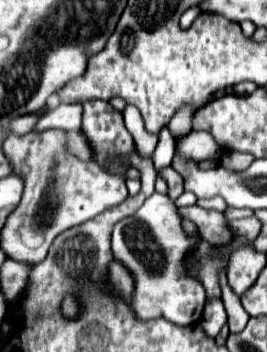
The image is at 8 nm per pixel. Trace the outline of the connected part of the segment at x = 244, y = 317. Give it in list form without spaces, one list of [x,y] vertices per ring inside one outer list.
[[[226,272],[220,274],[220,286],[222,286],[222,302],[224,302],[224,308],[228,312],[230,332],[240,332],[246,326],[246,322],[250,320],[250,316],[242,308],[240,298],[234,296],[234,294],[230,294],[230,286],[226,286]]]

